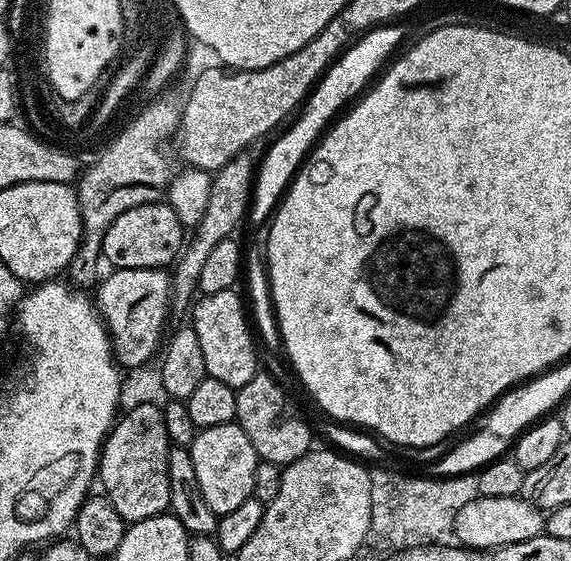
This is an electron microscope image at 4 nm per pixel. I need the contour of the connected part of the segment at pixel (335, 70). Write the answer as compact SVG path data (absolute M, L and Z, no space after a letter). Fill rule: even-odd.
M387 23L383 26L375 27L371 30L368 30L367 32L363 33L361 37L359 37L357 40L354 40L331 64L328 69L323 73L318 80L317 84L313 87L312 91L310 92L309 96L306 98L306 101L304 102L304 105L300 108L300 111L298 112L299 117L296 119L295 123L268 149L265 157L262 159L262 161L258 162L256 171L255 171L255 178L254 178L254 190L251 194L251 204L250 204L250 212L249 212L249 221L252 226L258 227L262 226L271 216L272 213L276 210L276 207L278 203L280 202L281 198L284 196L285 190L288 189L290 183L292 182L293 178L296 176L297 170L301 167L301 165L304 164L304 161L306 160L306 157L309 155L310 151L312 150L312 147L314 146L314 143L320 138L320 135L326 130L326 127L334 120L333 115L349 100L354 100L367 86L367 81L370 79L370 81L376 76L376 73L386 64L385 59L394 51L395 47L402 41L405 31L404 29L399 26L401 24L399 23Z

